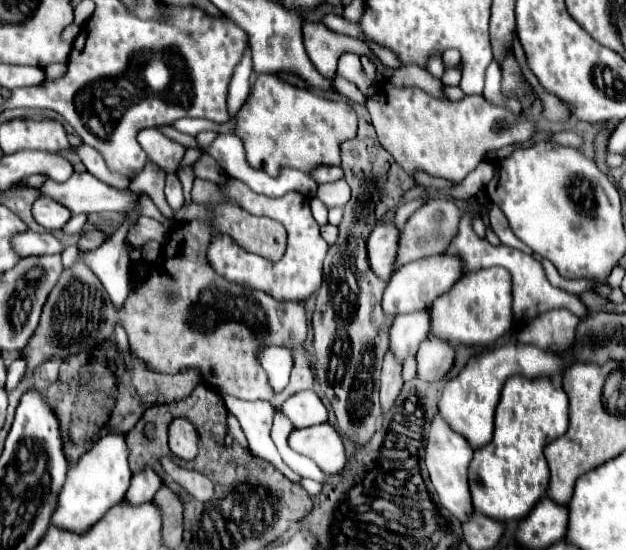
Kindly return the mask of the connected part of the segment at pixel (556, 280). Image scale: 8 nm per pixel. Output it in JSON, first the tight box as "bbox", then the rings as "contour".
{"bbox":[542,261,592,295],"contour":[[[550,261],[542,263],[542,267],[544,267],[544,271],[546,271],[550,283],[556,285],[556,287],[560,287],[560,289],[564,289],[564,291],[568,291],[568,293],[578,295],[578,293],[584,293],[584,291],[588,291],[588,289],[592,287],[592,283],[586,281],[586,279],[580,279],[580,281],[568,281],[568,279],[562,279],[562,277],[558,275],[556,267],[554,267]]]}

